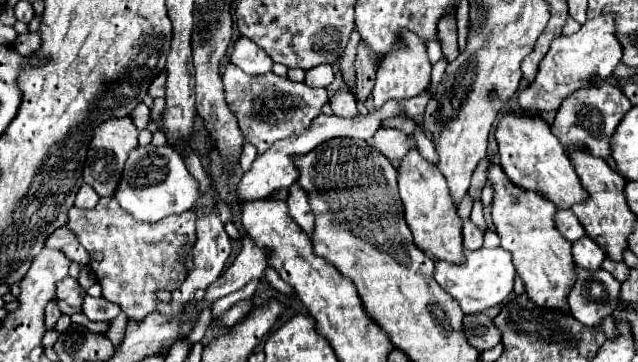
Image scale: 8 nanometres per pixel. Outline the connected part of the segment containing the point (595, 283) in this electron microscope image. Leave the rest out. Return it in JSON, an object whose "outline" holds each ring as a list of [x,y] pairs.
{"outline":[[[582,268],[576,270],[578,282],[568,294],[570,312],[584,326],[600,326],[618,306],[620,282],[606,270],[596,270],[594,274]]]}

